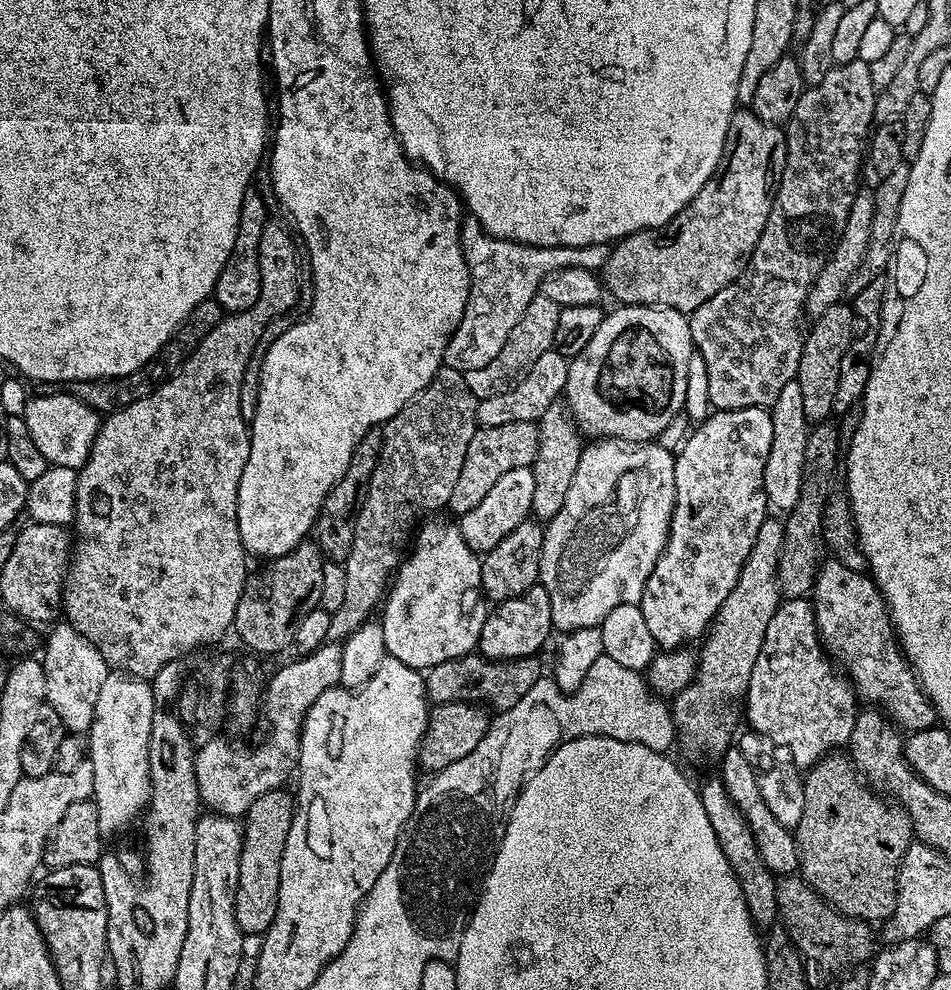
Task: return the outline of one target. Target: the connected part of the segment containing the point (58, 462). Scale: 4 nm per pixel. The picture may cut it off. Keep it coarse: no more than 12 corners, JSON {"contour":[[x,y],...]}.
{"contour":[[67,390],[29,395],[26,430],[50,466],[79,470],[101,413]]}

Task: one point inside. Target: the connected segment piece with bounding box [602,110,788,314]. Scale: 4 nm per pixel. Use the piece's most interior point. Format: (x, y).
(706, 246)

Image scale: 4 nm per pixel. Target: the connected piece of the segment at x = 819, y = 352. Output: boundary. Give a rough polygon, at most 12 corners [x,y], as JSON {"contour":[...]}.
{"contour":[[853,305],[807,329],[796,381],[809,425],[833,415],[839,366],[857,335]]}

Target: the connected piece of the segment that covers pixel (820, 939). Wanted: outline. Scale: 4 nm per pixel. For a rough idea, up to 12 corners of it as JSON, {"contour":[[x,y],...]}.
{"contour":[[779,877],[779,923],[805,961],[844,974],[873,959],[874,930]]}

